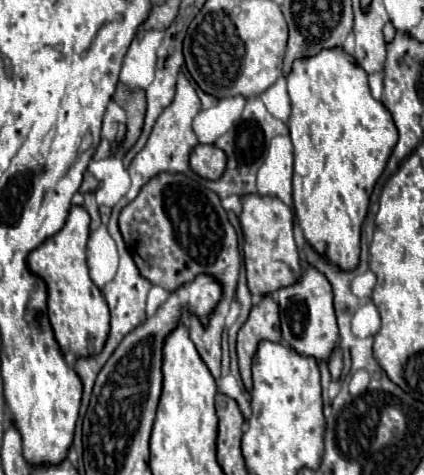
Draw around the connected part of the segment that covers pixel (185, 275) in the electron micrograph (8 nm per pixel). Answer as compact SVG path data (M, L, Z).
M159 173L141 189L137 199L121 211L119 229L141 275L147 277L153 285L175 291L183 283L193 281L199 273L209 273L223 285L223 297L211 313L207 327L203 327L197 317L185 315L189 325L189 337L197 347L197 353L201 355L209 373L219 379L221 333L229 303L237 289L237 277L241 267L237 233L229 223L219 197L185 175Z

